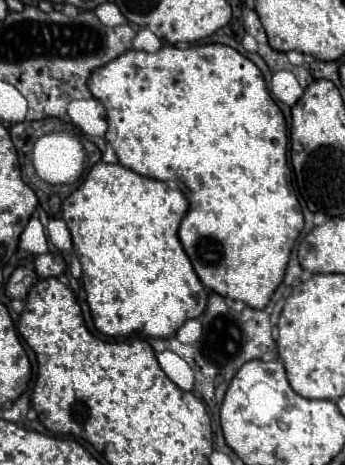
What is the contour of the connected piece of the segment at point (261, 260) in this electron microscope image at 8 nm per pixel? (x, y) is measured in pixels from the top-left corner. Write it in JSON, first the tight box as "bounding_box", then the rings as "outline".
{"bounding_box":[88,44,304,310],"outline":[[[200,44],[200,46],[190,46],[186,50],[170,46],[170,48],[162,48],[154,54],[140,52],[140,50],[128,50],[126,54],[118,56],[116,60],[108,62],[106,66],[98,68],[90,76],[88,88],[94,94],[94,98],[98,102],[102,102],[102,106],[106,108],[106,114],[108,114],[106,142],[116,150],[116,156],[118,156],[120,164],[134,170],[140,176],[162,180],[162,182],[176,182],[178,186],[184,186],[188,190],[190,210],[188,210],[188,214],[184,216],[184,220],[180,224],[178,236],[180,236],[180,242],[182,242],[182,246],[184,246],[184,250],[186,250],[200,282],[206,288],[210,288],[212,292],[224,296],[224,298],[242,300],[246,306],[262,310],[268,304],[270,296],[276,292],[276,288],[284,280],[292,246],[294,246],[298,234],[304,228],[304,216],[296,208],[297,196],[290,189],[288,183],[288,173],[292,171],[288,166],[288,158],[286,158],[289,144],[286,118],[284,118],[282,110],[276,106],[276,102],[272,100],[272,96],[266,88],[264,76],[258,70],[258,66],[254,62],[250,62],[246,56],[242,56],[240,52],[236,52],[234,48],[224,46],[224,44]]]}

